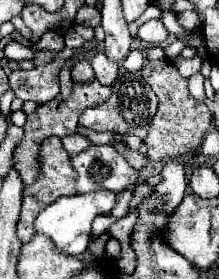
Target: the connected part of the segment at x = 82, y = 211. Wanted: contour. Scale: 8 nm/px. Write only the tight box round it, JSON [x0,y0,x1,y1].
[35,192,117,256]

